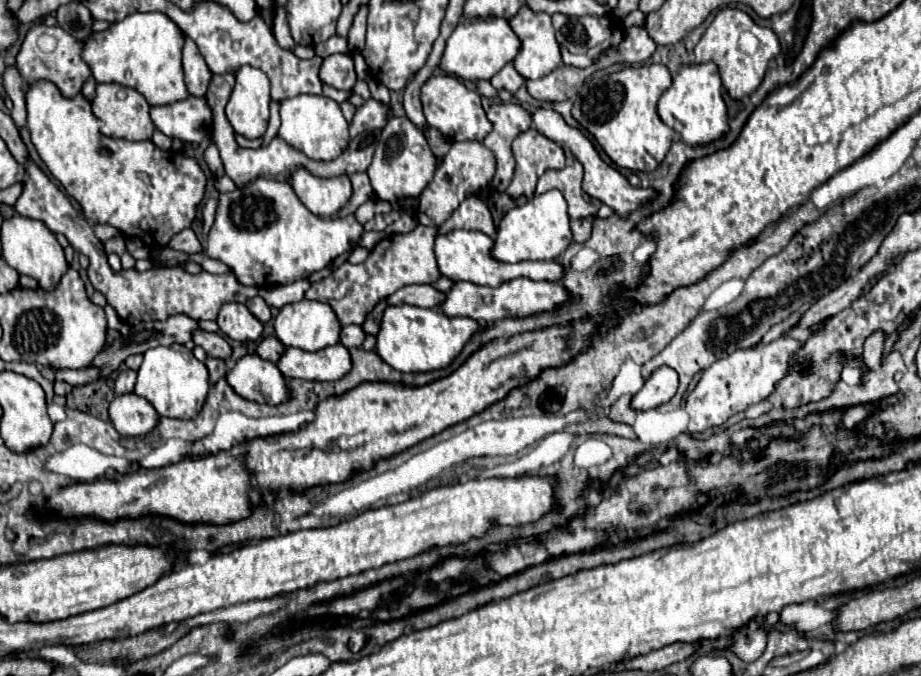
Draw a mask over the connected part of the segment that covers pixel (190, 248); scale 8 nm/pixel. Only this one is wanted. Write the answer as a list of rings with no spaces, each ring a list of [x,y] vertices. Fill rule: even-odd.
[[[189,228],[183,230],[183,232],[179,232],[179,234],[175,234],[169,240],[169,248],[181,250],[181,252],[187,252],[187,254],[195,254],[195,252],[203,250],[201,244],[199,244],[199,240],[197,240],[197,236],[195,236],[195,232],[189,230]]]

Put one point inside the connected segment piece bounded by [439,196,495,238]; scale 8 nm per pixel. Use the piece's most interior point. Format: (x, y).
(472, 214)

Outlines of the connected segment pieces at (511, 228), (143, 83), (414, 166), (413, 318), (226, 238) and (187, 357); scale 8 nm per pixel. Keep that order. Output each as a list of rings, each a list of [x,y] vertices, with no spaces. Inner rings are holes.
[[[549,190],[545,194],[535,196],[523,206],[515,206],[509,210],[499,228],[491,248],[491,256],[499,262],[517,264],[525,260],[555,260],[565,248],[571,244],[571,230],[569,230],[569,214],[567,202],[559,190]]]
[[[133,12],[125,16],[121,22],[113,22],[107,30],[93,32],[93,36],[89,36],[89,40],[85,40],[83,44],[83,60],[89,64],[97,82],[125,84],[141,92],[151,106],[163,106],[185,100],[189,96],[183,80],[181,50],[183,50],[183,32],[171,18],[167,18],[161,12]]]
[[[405,116],[403,118],[389,118],[387,126],[381,132],[381,140],[377,144],[373,162],[369,166],[369,178],[373,192],[379,200],[397,202],[399,198],[413,196],[417,198],[425,186],[433,180],[435,172],[435,156],[421,134]]]
[[[389,306],[383,312],[375,352],[399,372],[429,372],[447,368],[461,352],[465,342],[481,328],[471,318],[449,318],[437,308],[419,306]]]
[[[257,178],[243,188],[219,194],[215,222],[207,236],[205,252],[221,260],[245,286],[279,286],[291,284],[319,272],[333,258],[357,244],[363,226],[353,214],[343,218],[319,218],[311,214],[289,182]]]
[[[181,344],[157,346],[143,354],[143,364],[137,370],[135,394],[143,396],[153,404],[159,416],[167,418],[193,418],[205,404],[209,390],[209,374],[203,362],[199,362],[193,352]]]

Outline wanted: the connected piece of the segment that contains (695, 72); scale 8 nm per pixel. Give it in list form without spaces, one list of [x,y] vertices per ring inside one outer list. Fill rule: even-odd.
[[[713,62],[705,64],[681,64],[673,84],[659,98],[659,118],[681,134],[681,140],[689,146],[709,144],[721,138],[727,130],[727,106],[721,96],[721,78]]]

